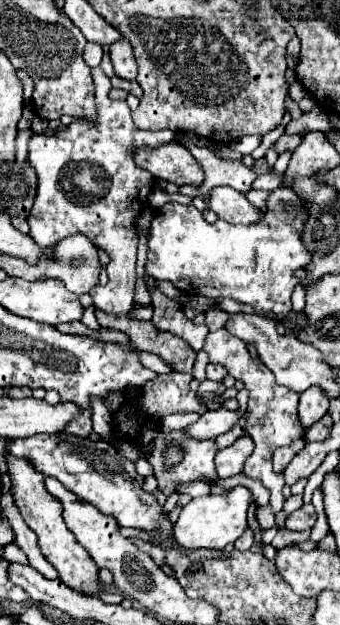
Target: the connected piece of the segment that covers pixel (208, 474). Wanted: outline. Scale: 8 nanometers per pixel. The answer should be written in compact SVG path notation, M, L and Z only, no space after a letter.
M181 430L171 432L171 440L175 444L175 448L179 448L181 452L181 462L173 464L171 468L165 468L165 446L167 440L165 436L159 432L153 450L145 456L147 461L155 470L155 478L159 480L159 490L165 492L167 496L175 492L175 486L181 482L191 482L191 480L215 480L215 452L219 450L215 440L177 440L181 438Z

